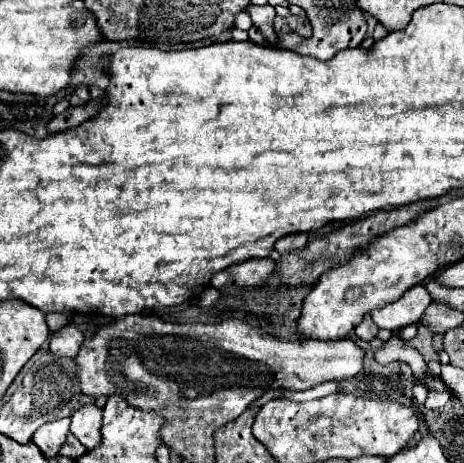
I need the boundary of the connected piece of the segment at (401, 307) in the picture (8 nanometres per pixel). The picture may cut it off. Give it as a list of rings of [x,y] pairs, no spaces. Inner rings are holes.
[[[415,285],[413,289],[409,289],[397,301],[393,301],[389,305],[383,305],[381,309],[375,309],[371,313],[371,317],[373,317],[377,327],[399,331],[407,325],[419,323],[423,311],[429,305],[431,305],[431,297],[429,297],[427,289],[423,285]]]

